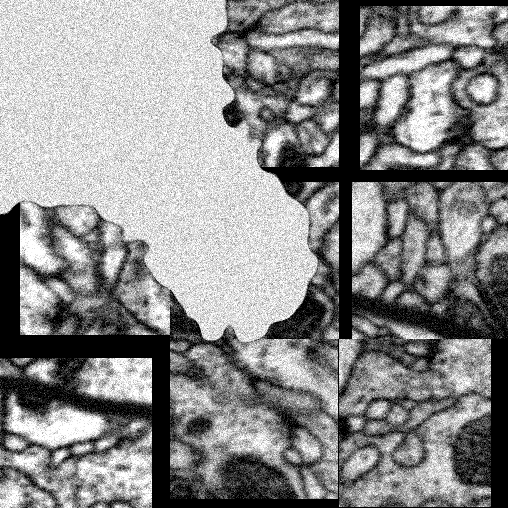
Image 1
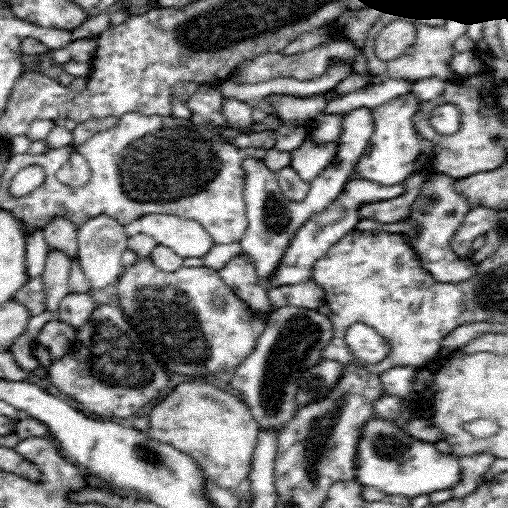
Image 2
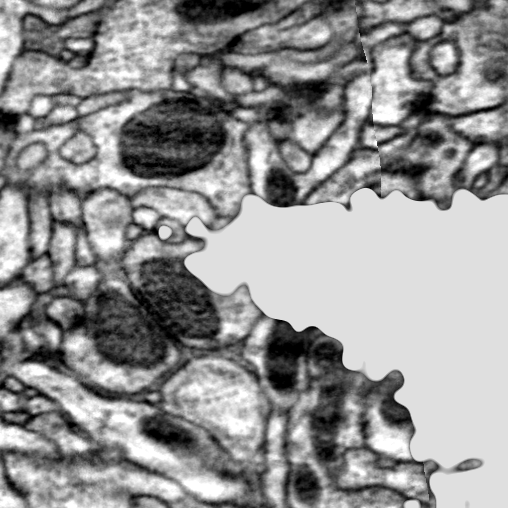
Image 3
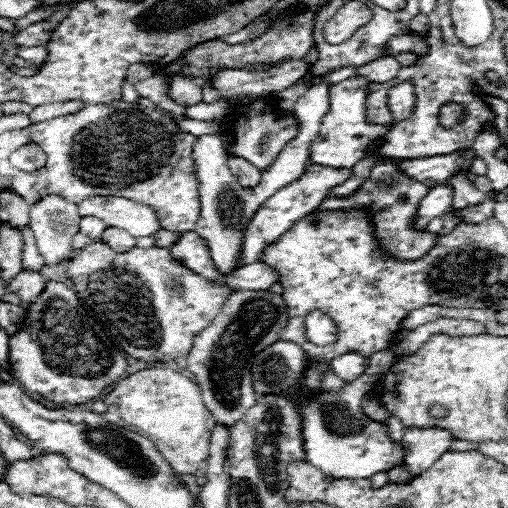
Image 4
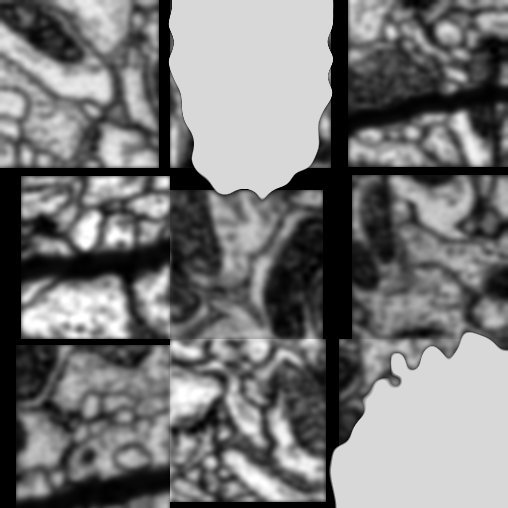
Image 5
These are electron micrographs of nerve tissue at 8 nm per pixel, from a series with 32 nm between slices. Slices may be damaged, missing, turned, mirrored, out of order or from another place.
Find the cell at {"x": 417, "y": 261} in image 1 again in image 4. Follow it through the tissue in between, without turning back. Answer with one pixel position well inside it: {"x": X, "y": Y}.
{"x": 10, "y": 249}

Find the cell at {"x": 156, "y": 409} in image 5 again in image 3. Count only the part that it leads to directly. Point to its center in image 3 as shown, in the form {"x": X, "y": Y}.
{"x": 93, "y": 103}

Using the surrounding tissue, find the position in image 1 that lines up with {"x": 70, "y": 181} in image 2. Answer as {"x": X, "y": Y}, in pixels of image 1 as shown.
{"x": 405, "y": 462}

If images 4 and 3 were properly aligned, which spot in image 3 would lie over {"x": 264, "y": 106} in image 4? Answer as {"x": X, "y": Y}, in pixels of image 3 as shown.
{"x": 312, "y": 92}

